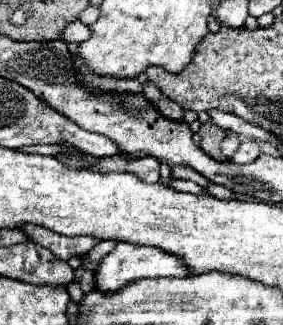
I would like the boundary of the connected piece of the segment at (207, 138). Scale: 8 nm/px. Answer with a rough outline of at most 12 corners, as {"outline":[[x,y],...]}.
{"outline":[[209,122],[201,124],[203,152],[215,160],[227,160],[219,148],[227,130]]}

